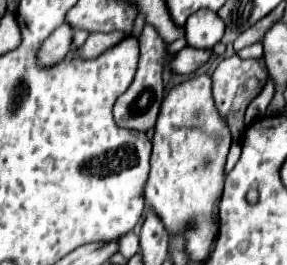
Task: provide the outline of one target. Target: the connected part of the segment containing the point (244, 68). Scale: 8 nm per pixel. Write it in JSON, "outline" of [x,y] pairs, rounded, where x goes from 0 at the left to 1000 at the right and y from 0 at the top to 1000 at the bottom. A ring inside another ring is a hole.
{"outline":[[[826,208],[777,223],[749,275],[742,275],[742,366],[756,389],[756,411],[770,434],[784,434],[791,472],[812,502],[812,532],[833,532],[847,487],[854,487],[854,411],[868,404],[868,389],[902,358],[902,343],[916,336],[916,321],[930,313],[930,253],[923,253],[923,223],[833,223]]]}

